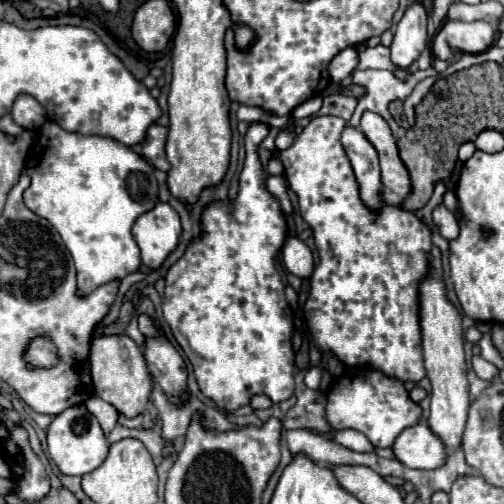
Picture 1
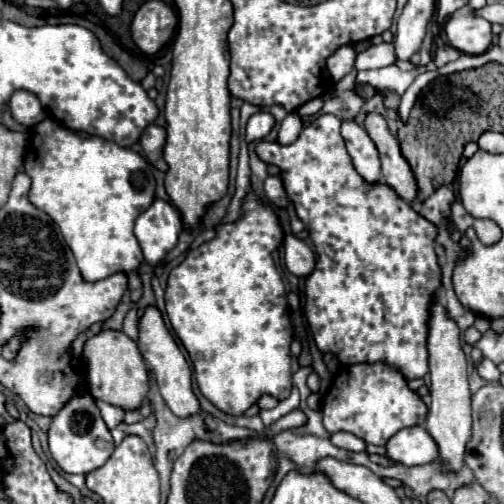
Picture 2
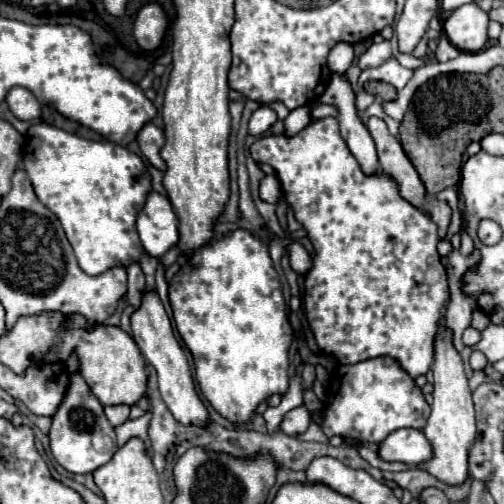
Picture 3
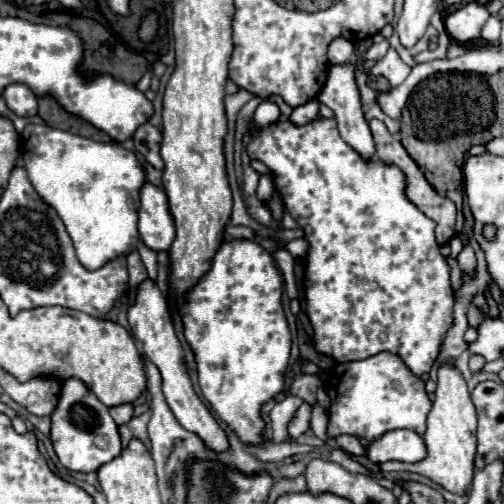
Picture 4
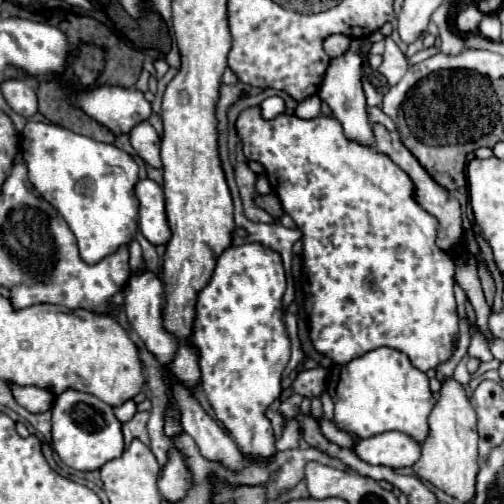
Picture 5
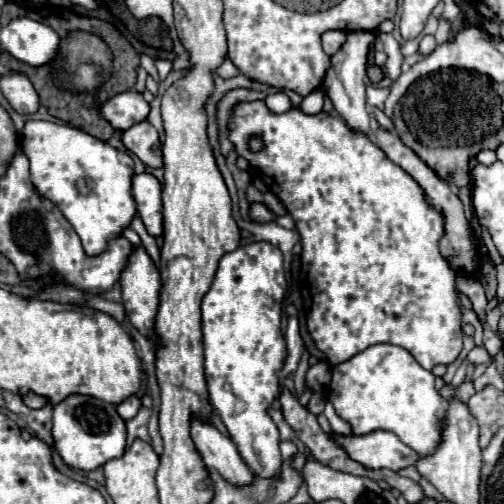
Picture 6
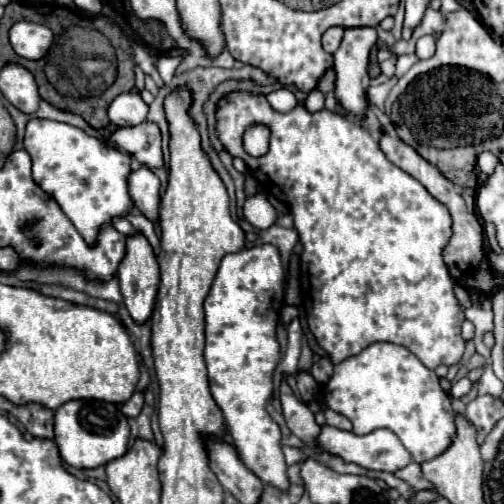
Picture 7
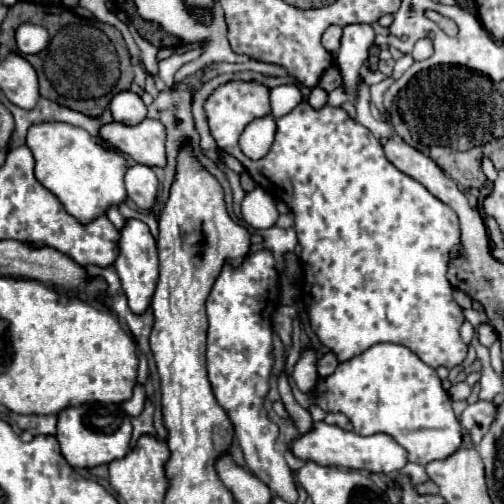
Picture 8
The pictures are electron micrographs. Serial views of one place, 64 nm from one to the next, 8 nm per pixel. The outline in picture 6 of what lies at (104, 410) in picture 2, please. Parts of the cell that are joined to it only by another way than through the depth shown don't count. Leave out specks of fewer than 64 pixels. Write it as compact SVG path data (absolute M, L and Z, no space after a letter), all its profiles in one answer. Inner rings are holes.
M130 396L128 400L124 400L122 404L116 406L116 412L120 414L122 420L130 420L130 418L134 418L138 410L140 410L140 398L138 398L138 396Z

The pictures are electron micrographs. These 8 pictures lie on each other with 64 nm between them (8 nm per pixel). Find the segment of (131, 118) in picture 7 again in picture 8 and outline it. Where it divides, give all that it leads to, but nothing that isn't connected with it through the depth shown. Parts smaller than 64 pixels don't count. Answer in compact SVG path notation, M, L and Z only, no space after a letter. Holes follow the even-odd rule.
M126 90L112 98L110 112L116 122L126 124L126 126L136 126L146 118L146 104L142 102L138 94Z

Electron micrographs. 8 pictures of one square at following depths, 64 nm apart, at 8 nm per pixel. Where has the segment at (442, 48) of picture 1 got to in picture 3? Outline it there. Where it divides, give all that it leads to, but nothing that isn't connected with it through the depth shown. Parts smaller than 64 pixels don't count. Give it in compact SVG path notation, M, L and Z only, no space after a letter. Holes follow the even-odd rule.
M474 2L462 5L444 22L446 38L462 52L480 52L488 44L487 12Z

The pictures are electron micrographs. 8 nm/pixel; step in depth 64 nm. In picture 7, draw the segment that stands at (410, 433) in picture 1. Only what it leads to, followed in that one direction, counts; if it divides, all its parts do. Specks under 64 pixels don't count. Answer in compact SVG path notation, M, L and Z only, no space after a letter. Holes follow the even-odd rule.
M324 426L320 436L318 436L318 444L328 450L330 454L336 454L340 456L344 462L354 462L362 468L368 468L368 470L384 470L384 472L396 472L404 466L408 466L412 462L412 456L410 452L400 444L398 436L390 430L376 430L376 432L370 432L366 436L358 436L354 432L344 432L344 430L338 430L338 428L332 428L332 426Z

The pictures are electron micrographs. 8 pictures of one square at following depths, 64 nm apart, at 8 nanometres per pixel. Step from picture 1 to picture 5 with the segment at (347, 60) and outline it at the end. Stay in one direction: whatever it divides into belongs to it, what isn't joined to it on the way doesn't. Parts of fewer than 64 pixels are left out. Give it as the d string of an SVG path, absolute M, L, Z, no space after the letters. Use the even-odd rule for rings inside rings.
M334 34L324 40L324 50L330 58L342 56L344 52L348 52L348 48L350 48L350 38L344 34Z

